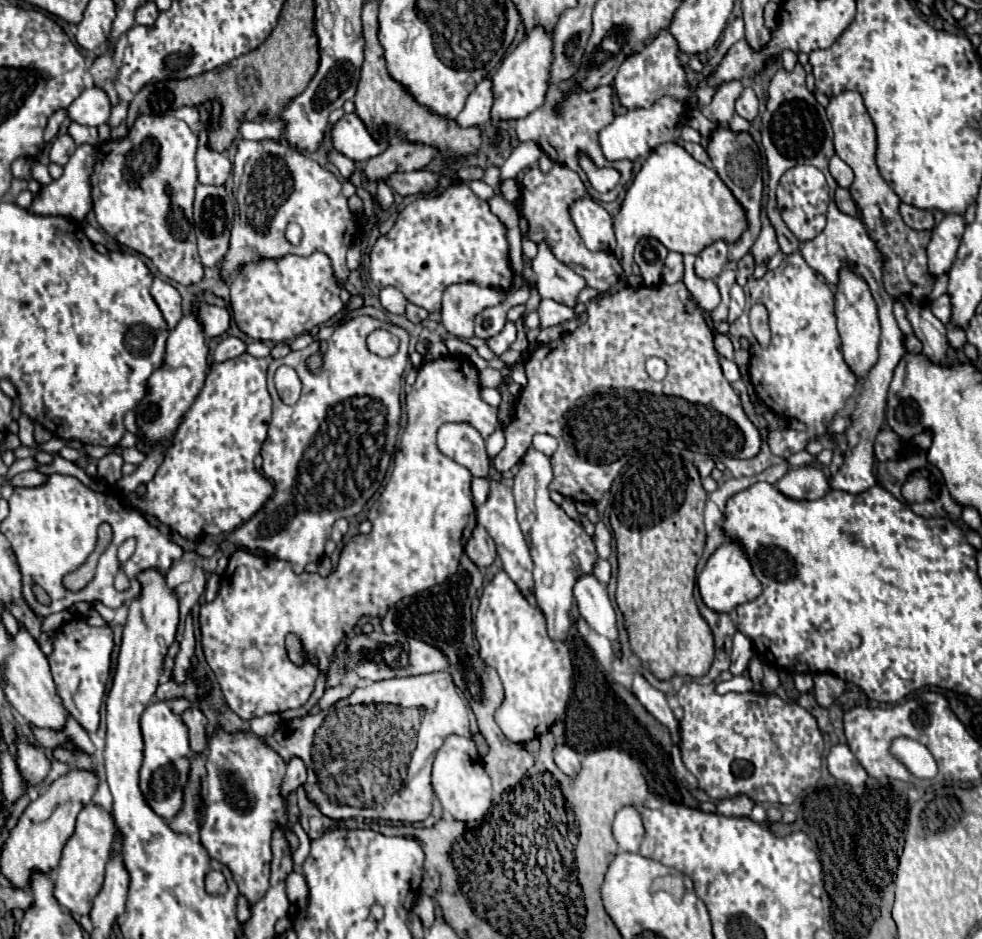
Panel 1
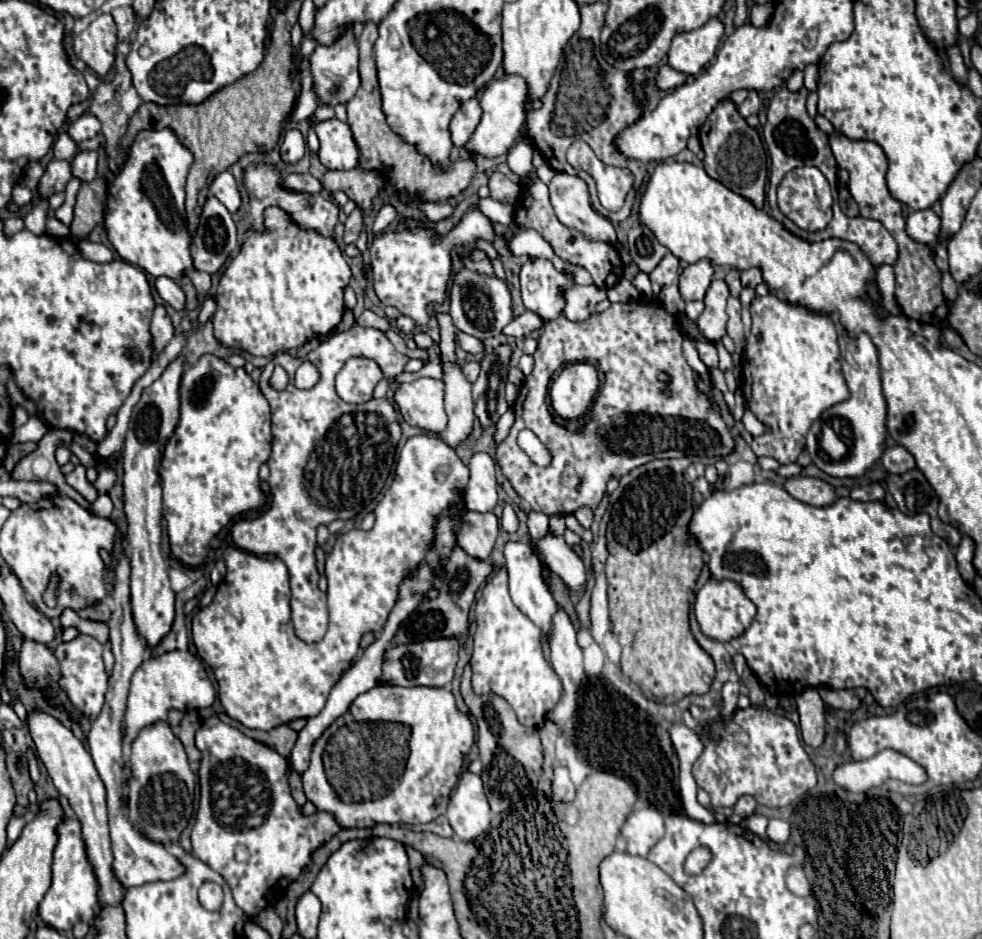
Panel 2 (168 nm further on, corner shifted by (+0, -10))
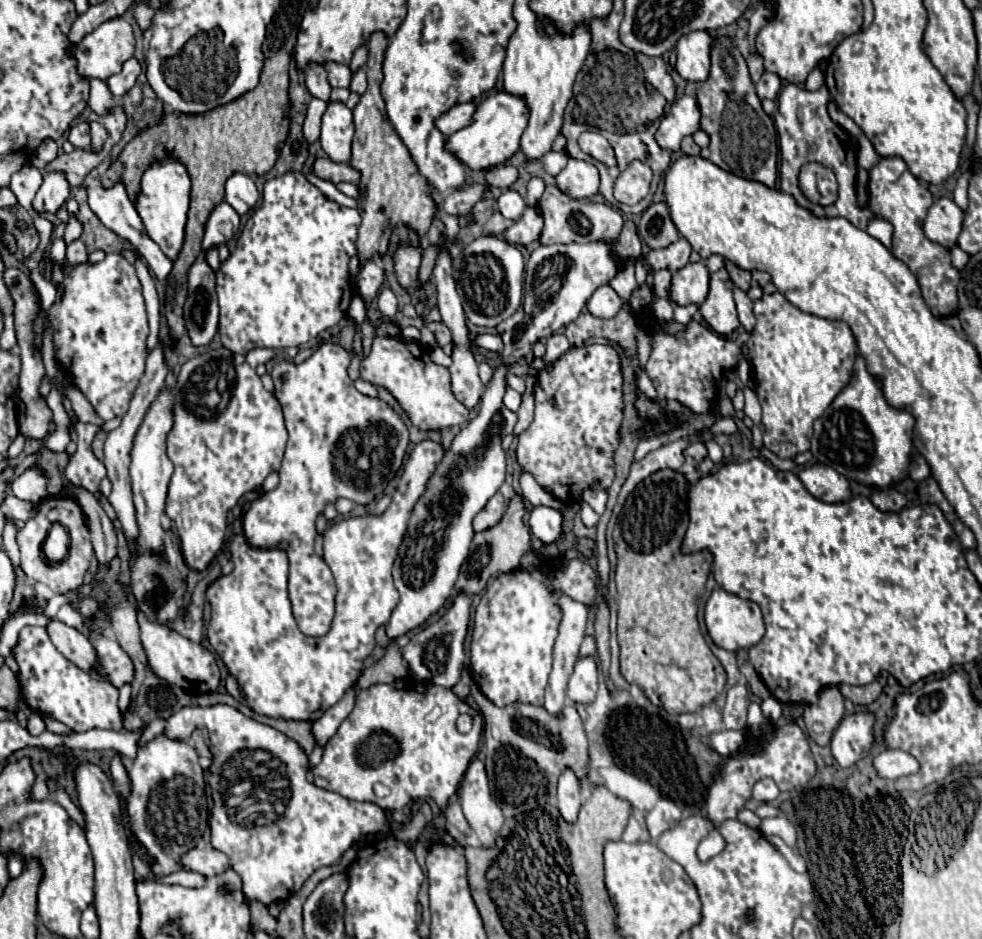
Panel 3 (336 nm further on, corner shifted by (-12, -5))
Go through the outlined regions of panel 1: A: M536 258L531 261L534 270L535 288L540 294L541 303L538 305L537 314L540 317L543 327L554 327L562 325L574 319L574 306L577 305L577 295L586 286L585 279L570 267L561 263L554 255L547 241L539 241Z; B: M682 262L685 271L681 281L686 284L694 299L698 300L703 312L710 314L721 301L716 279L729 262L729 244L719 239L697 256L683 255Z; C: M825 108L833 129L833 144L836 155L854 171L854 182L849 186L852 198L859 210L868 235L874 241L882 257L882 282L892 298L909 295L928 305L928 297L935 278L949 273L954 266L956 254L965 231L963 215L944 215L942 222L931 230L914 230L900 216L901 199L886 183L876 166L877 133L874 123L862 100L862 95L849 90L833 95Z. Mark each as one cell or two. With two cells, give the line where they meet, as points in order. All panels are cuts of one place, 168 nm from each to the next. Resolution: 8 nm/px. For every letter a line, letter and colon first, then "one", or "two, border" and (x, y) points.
A: two, border (541, 299), (550, 298), (573, 306)
B: two, border (696, 256), (693, 264), (695, 272), (702, 278), (715, 280)
C: two, border (931, 230), (931, 239), (926, 248), (926, 266), (927, 270), (935, 277)

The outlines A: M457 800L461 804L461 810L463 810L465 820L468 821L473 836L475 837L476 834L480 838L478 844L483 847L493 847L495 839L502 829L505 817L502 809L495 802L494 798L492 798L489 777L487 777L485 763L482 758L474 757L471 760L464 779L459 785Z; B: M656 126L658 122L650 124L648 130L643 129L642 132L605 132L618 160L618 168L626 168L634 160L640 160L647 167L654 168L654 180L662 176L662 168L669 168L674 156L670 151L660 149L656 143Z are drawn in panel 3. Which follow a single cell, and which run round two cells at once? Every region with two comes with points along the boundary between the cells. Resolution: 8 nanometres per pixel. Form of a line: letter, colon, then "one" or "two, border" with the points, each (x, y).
A: one
B: one

